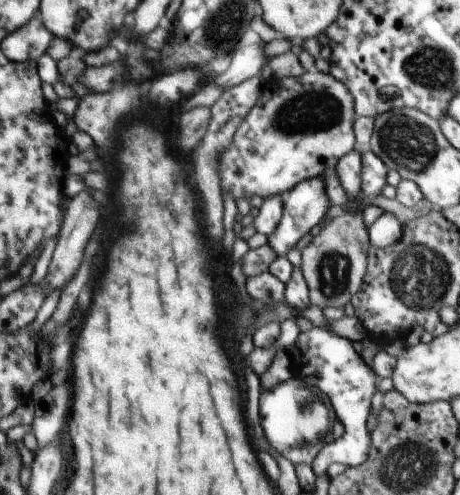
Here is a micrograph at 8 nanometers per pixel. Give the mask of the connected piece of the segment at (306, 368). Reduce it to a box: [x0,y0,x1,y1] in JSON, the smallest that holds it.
[289,327,378,476]

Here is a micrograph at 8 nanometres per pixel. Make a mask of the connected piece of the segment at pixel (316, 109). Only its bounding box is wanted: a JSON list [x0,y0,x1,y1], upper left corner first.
[222,70,355,200]

